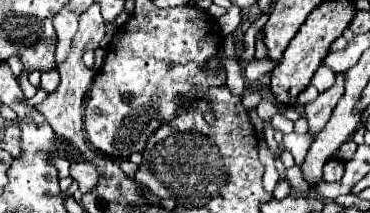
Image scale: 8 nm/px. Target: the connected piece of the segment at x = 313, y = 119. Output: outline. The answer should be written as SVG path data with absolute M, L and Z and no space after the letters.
M339 74L339 80L325 92L321 92L313 102L305 104L305 118L309 122L309 136L317 136L317 132L321 132L329 120L331 108L337 104L339 96L343 94L343 76Z

